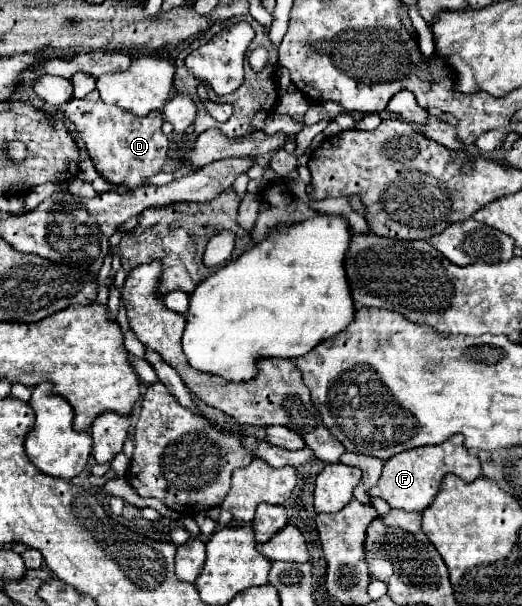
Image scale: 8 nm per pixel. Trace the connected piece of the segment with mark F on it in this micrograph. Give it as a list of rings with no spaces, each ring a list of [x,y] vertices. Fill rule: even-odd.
[[[463,436],[449,438],[439,446],[423,446],[419,450],[407,450],[403,454],[397,454],[395,458],[389,458],[385,462],[377,486],[369,490],[369,496],[379,496],[387,500],[391,508],[399,508],[407,512],[423,512],[425,508],[431,506],[447,474],[455,474],[465,482],[473,482],[481,476],[479,458],[465,448]]]

